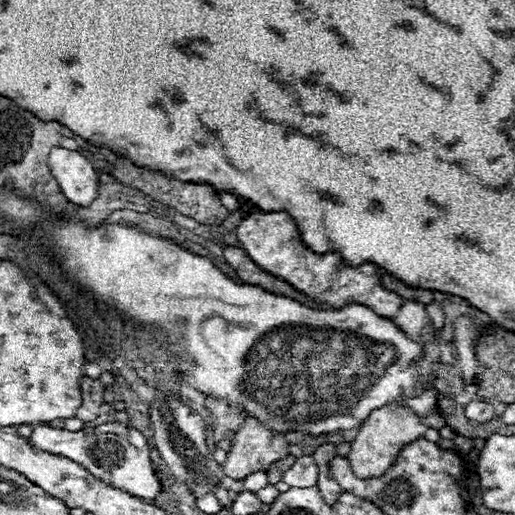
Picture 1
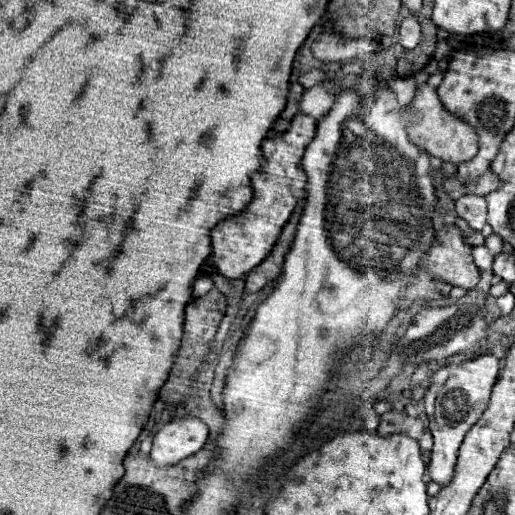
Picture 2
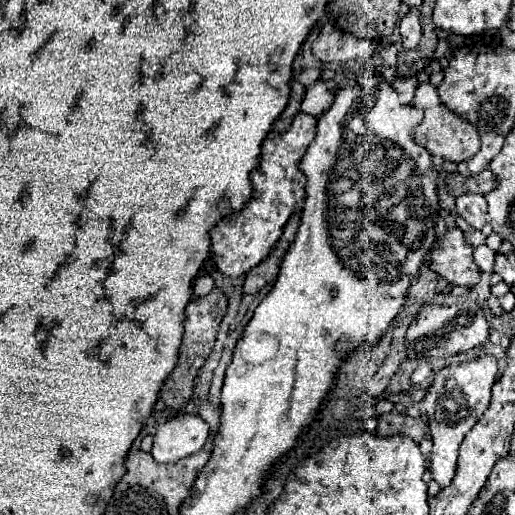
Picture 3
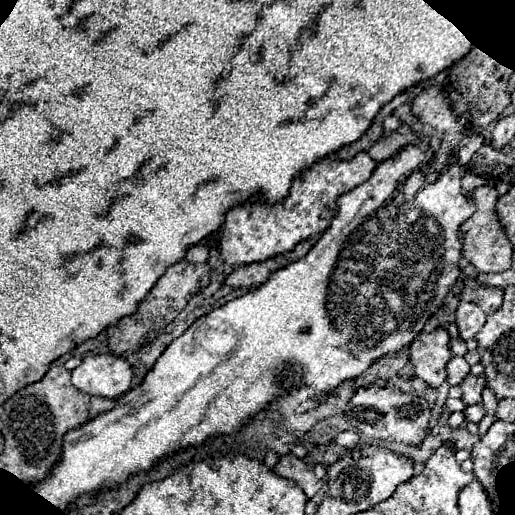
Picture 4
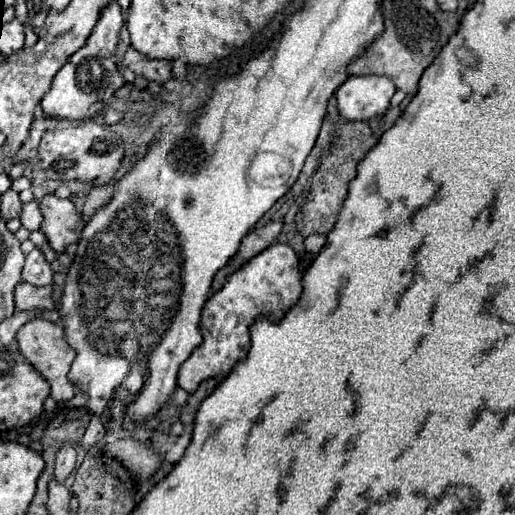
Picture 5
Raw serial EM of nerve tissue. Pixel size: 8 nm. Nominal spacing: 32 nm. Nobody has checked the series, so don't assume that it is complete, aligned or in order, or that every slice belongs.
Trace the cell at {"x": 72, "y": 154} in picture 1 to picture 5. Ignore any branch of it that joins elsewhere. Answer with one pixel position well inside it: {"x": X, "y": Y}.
{"x": 360, "y": 97}

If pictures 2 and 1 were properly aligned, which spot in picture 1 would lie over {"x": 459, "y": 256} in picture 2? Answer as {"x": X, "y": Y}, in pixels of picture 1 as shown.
{"x": 257, "y": 459}

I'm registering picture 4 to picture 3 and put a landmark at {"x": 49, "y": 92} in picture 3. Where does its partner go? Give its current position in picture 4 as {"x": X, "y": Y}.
{"x": 157, "y": 11}

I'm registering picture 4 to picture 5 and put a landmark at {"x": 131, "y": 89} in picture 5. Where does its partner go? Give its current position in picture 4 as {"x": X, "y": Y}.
{"x": 322, "y": 458}

